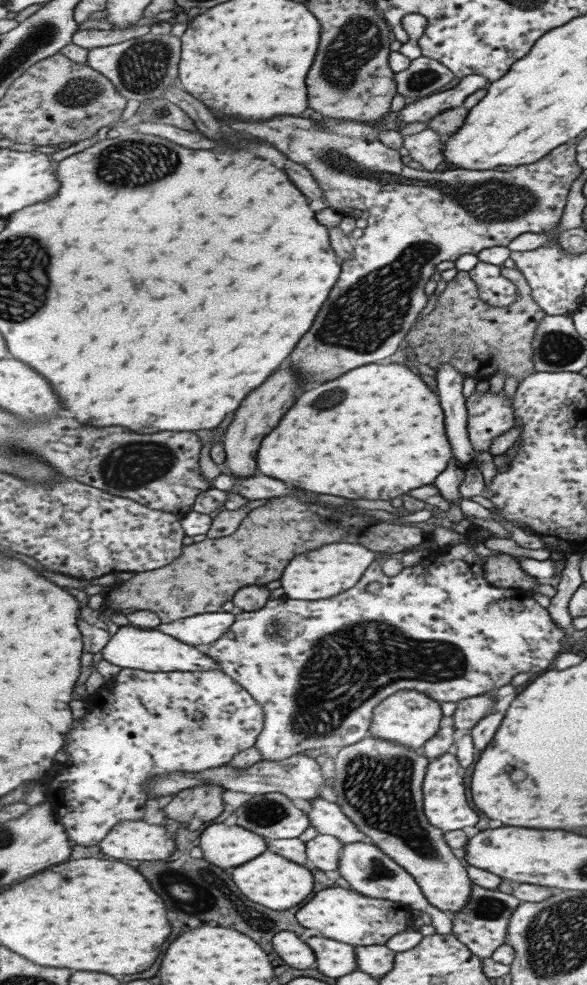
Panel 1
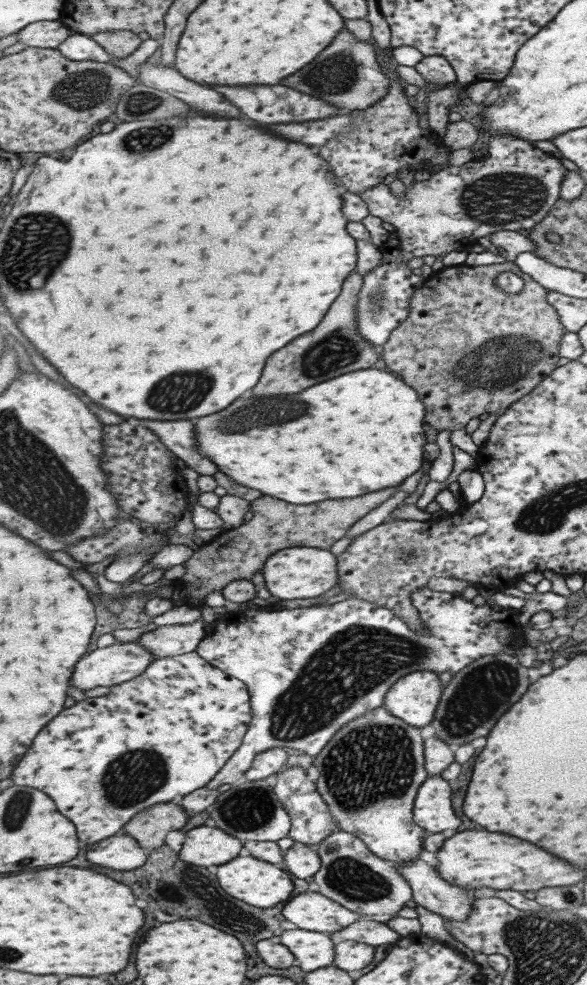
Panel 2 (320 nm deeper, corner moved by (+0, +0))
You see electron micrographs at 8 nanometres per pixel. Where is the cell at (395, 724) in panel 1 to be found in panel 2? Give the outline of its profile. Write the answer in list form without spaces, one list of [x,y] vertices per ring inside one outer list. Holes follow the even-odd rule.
[[[421,670],[396,682],[384,705],[413,728],[423,728],[436,721],[436,710],[444,697],[444,688],[435,672]]]

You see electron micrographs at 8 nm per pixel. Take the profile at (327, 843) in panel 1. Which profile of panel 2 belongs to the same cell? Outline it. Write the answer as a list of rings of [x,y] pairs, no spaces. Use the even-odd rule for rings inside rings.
[[[295,842],[286,850],[284,862],[286,868],[297,878],[314,877],[322,867],[322,860],[316,847]]]

